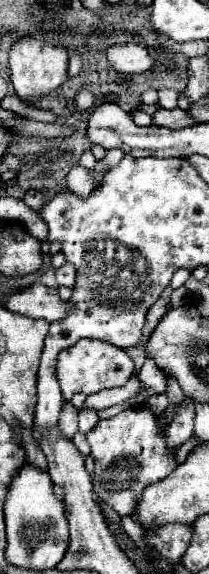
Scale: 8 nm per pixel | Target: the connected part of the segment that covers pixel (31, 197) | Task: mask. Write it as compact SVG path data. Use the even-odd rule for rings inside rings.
M34 189L33 192L27 191L23 200L32 210L39 212L46 202L46 196L41 190Z

